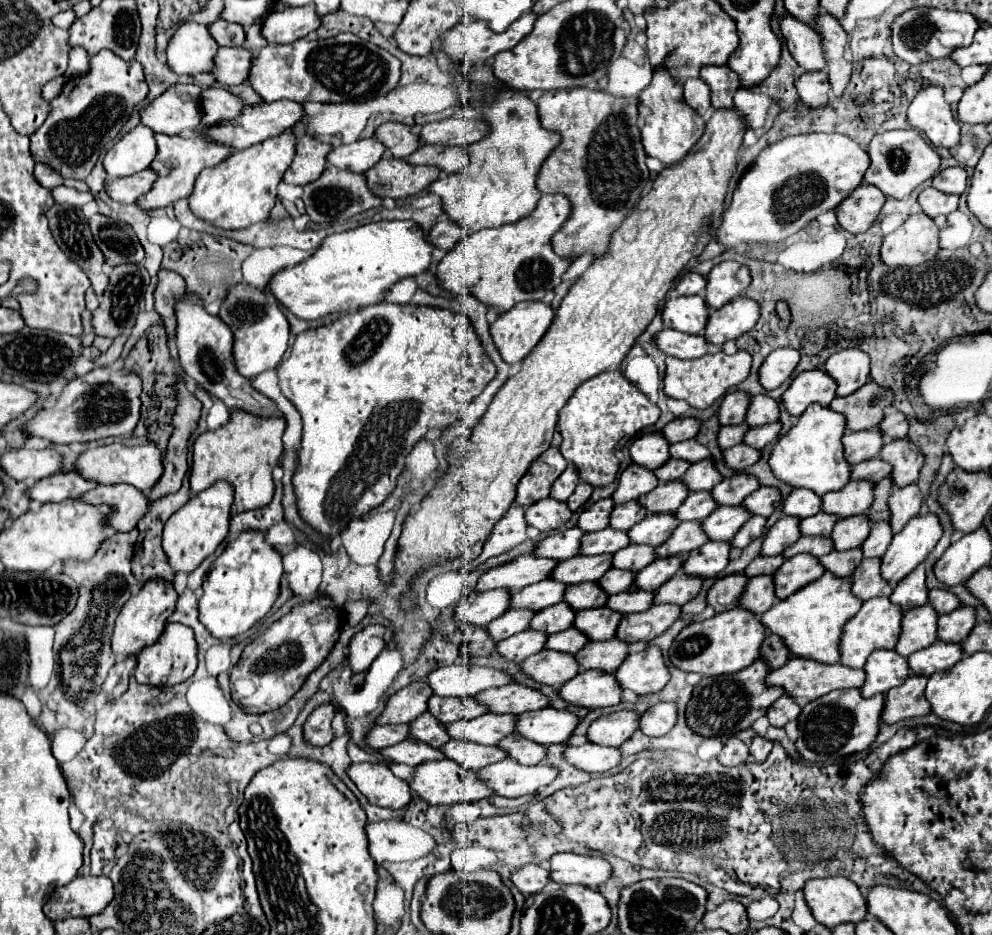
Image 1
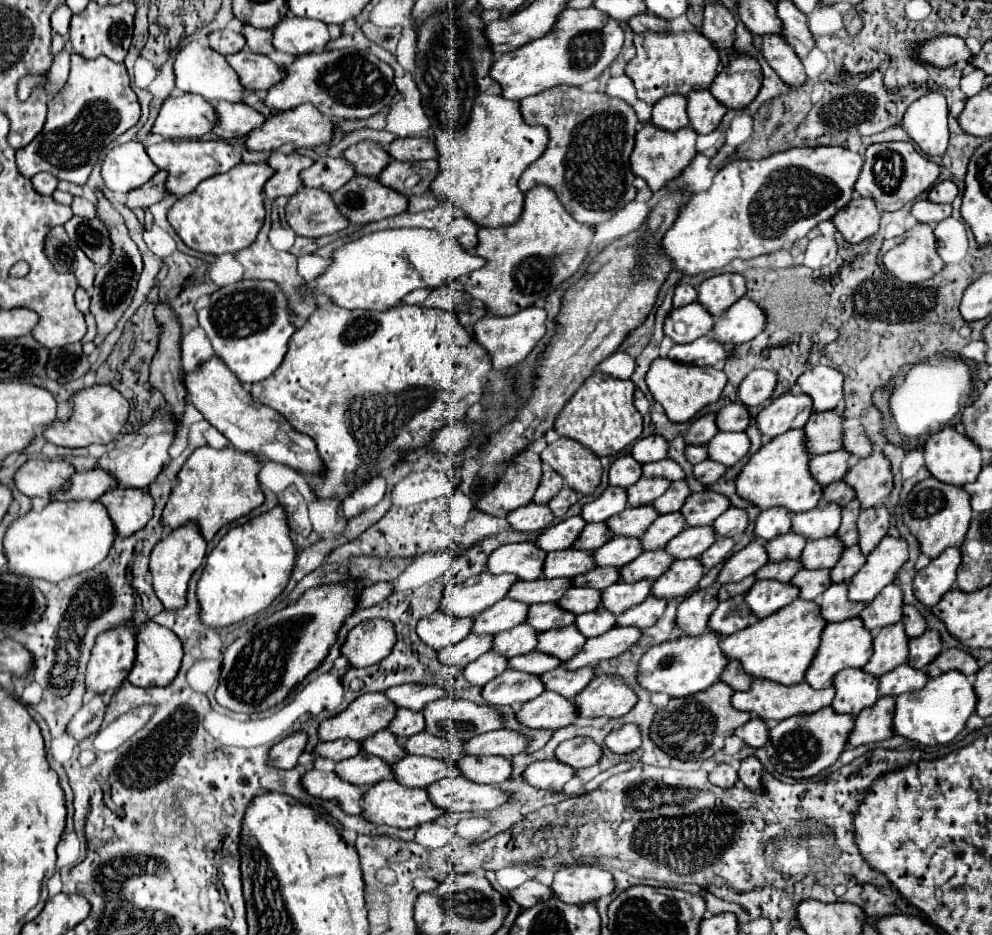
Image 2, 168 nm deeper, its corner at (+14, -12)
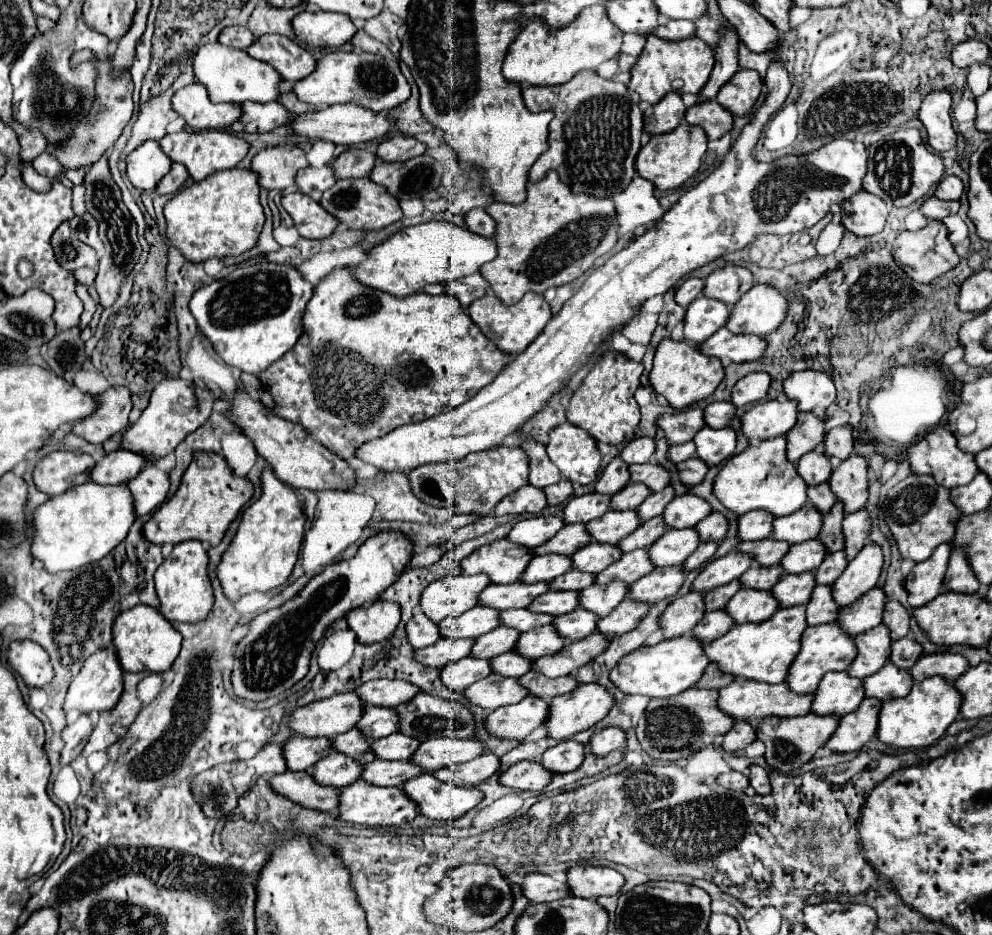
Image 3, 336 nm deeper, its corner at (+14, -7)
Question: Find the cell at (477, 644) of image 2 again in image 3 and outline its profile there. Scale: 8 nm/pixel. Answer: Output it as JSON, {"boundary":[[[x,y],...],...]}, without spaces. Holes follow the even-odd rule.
{"boundary":[[[438,639],[438,643],[414,651],[414,661],[430,669],[442,669],[452,661],[468,657],[472,645],[474,639]]]}

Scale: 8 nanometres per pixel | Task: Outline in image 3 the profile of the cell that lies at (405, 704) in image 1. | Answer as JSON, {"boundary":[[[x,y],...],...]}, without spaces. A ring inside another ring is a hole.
{"boundary":[[[354,693],[332,695],[330,699],[320,699],[298,707],[290,715],[288,727],[292,729],[292,733],[304,737],[308,733],[340,735],[344,731],[350,731],[358,723],[362,707],[362,701]]]}

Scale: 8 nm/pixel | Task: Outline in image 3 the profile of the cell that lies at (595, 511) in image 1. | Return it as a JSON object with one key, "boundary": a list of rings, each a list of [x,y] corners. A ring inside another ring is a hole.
{"boundary":[[[536,515],[536,517],[528,517],[528,519],[518,521],[512,527],[510,535],[506,535],[506,539],[510,539],[512,543],[534,549],[534,547],[546,543],[548,539],[552,539],[562,527],[564,527],[564,521],[560,517]]]}

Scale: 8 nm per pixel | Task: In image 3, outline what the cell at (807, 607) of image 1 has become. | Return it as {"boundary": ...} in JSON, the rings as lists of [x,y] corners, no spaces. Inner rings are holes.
{"boundary":[[[804,605],[778,609],[768,621],[762,623],[746,623],[734,625],[724,637],[708,643],[704,647],[706,657],[718,665],[720,671],[744,677],[750,681],[764,681],[764,683],[782,683],[786,681],[788,667],[800,651],[800,637],[806,629],[806,613]]]}

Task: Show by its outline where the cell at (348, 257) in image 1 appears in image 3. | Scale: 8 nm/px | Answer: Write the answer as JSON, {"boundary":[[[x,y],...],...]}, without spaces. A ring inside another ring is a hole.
{"boundary":[[[430,221],[406,227],[368,253],[368,259],[354,267],[360,283],[396,297],[418,293],[428,283],[448,283],[476,273],[496,257],[496,241],[448,221]]]}

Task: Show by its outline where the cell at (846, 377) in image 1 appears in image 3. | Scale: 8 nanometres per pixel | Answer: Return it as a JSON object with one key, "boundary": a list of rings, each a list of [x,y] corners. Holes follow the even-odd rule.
{"boundary":[[[798,371],[784,381],[784,393],[798,403],[798,411],[826,409],[836,399],[832,377],[824,371]]]}

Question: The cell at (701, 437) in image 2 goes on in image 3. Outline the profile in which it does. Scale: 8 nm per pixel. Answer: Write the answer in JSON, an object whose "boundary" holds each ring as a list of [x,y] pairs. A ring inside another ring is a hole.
{"boundary":[[[684,409],[672,415],[660,415],[656,419],[658,429],[662,429],[664,439],[668,445],[680,445],[686,441],[692,441],[694,433],[702,429],[704,423],[704,413],[702,409]]]}

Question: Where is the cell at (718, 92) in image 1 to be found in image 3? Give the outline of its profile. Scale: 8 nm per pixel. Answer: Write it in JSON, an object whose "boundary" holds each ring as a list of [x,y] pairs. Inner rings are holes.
{"boundary":[[[704,101],[686,111],[686,121],[690,125],[700,125],[706,131],[708,139],[720,139],[732,131],[734,117],[716,101]]]}

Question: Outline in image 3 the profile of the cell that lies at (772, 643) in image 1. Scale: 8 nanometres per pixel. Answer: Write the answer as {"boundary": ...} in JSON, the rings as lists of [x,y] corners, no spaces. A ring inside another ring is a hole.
{"boundary":[[[708,663],[702,679],[696,683],[698,689],[722,689],[726,685],[730,685],[734,681],[734,677],[718,671],[718,667],[714,667],[714,663]]]}

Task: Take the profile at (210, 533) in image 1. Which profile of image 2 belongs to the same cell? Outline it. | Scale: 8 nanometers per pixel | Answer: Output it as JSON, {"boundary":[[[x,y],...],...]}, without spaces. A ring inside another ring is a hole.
{"boundary":[[[186,522],[184,526],[172,530],[166,538],[162,538],[154,552],[150,554],[150,574],[154,578],[154,592],[162,600],[166,610],[182,608],[186,604],[186,588],[194,570],[204,562],[206,556],[206,540],[200,534],[198,524]]]}

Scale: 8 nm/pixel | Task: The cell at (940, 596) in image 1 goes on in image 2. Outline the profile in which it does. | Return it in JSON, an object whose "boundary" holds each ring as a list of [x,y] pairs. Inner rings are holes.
{"boundary":[[[904,606],[902,612],[904,612],[902,622],[904,622],[904,626],[906,626],[906,634],[908,634],[910,638],[922,636],[922,632],[926,630],[926,618],[918,612],[918,608],[914,608],[914,606]]]}

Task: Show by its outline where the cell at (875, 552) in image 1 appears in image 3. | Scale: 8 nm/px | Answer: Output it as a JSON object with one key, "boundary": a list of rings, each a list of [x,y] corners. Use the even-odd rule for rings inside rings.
{"boundary":[[[836,551],[836,553],[826,555],[822,565],[814,571],[816,583],[820,583],[820,585],[832,585],[840,577],[840,573],[842,573],[842,569],[846,565],[848,565],[848,559],[846,559],[844,551]]]}

